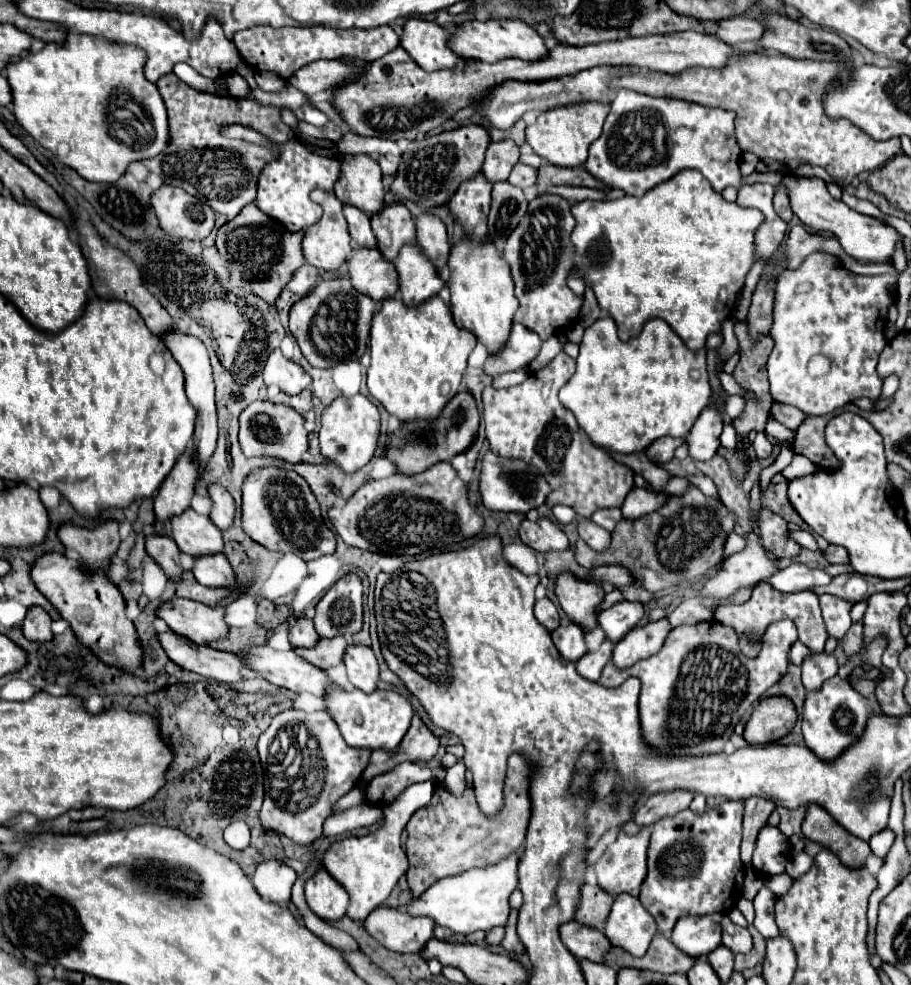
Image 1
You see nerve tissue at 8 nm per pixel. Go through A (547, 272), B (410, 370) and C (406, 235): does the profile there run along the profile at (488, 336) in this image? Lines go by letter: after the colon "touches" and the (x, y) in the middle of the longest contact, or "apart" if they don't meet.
A: touches (513, 284)
B: touches (461, 327)
C: apart

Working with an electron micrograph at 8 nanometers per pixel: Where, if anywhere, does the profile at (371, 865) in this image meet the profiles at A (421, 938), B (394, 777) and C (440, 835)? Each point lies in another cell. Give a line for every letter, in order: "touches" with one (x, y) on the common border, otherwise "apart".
A: touches (372, 911)
B: touches (411, 785)
C: touches (407, 860)

